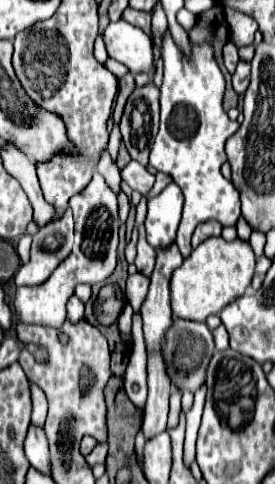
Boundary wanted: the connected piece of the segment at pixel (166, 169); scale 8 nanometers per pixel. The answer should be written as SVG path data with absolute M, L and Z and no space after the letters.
M209 45L193 47L193 61L187 61L181 55L165 55L165 75L161 85L161 127L155 137L149 163L157 171L171 175L185 195L183 219L177 231L177 245L183 257L191 255L191 233L201 221L215 220L223 227L235 226L241 215L239 191L221 175L221 165L227 161L225 141L239 129L239 123L233 123L221 107L223 91L225 79L213 59L213 49Z

